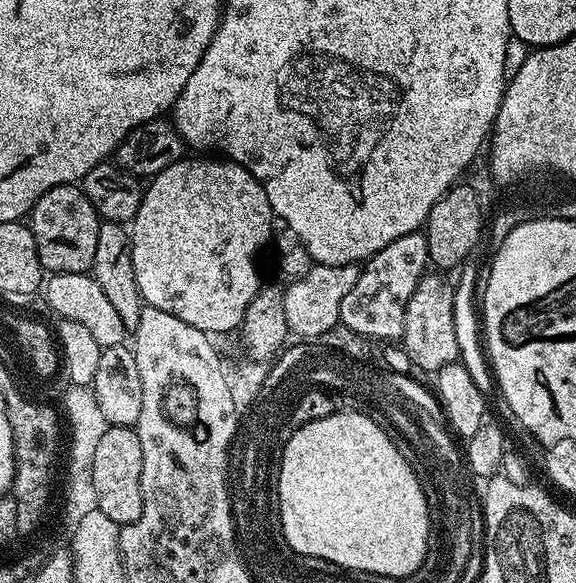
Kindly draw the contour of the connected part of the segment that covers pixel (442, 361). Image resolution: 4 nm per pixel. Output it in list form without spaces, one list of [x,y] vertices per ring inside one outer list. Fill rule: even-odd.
[[[425,273],[416,281],[406,305],[402,344],[408,359],[420,371],[435,373],[459,360],[457,334],[454,333],[454,291],[440,273]],[[436,274],[436,275],[432,275]]]

